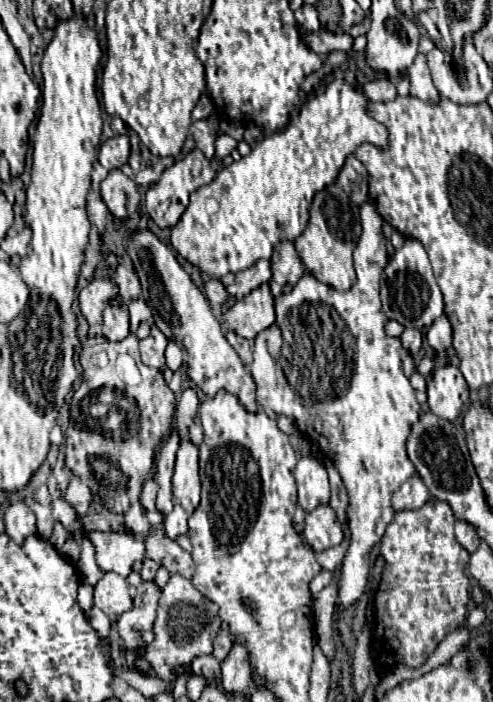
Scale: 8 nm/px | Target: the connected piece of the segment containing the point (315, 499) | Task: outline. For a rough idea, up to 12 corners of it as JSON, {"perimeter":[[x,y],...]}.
{"perimeter":[[312,456],[296,466],[298,504],[310,512],[330,500],[326,468]]}

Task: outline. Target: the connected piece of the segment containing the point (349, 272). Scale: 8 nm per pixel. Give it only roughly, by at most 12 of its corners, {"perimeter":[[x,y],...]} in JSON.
{"perimeter":[[332,184],[314,196],[294,240],[316,280],[346,292],[358,208]]}

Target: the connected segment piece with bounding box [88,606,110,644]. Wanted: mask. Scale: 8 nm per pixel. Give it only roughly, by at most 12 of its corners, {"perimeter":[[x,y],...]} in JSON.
{"perimeter":[[100,608],[90,610],[88,620],[104,644],[110,620]]}

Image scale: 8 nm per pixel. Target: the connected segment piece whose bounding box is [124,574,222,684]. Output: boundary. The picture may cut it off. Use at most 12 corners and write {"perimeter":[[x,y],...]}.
{"perimeter":[[172,574],[162,588],[154,640],[126,664],[176,682],[176,668],[212,654],[218,606]]}

